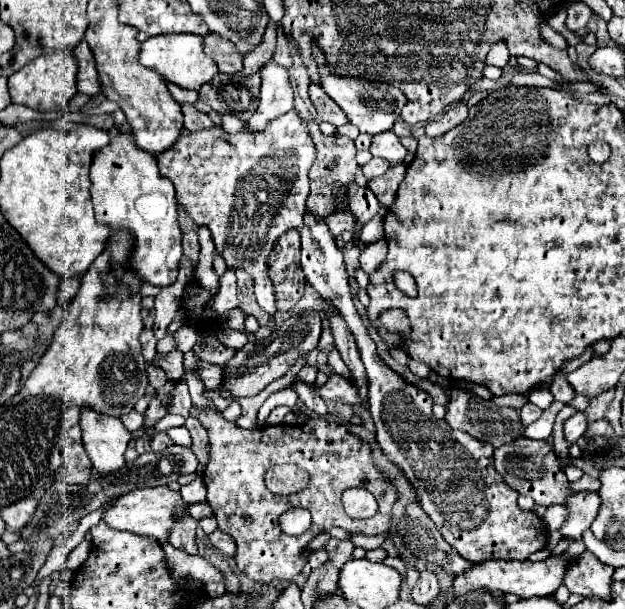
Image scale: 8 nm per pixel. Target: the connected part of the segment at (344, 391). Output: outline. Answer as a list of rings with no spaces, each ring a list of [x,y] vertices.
[[[332,372],[328,382],[316,390],[324,400],[334,400],[334,402],[344,402],[350,406],[362,406],[362,400],[358,400],[358,392],[354,392],[354,384],[350,384],[348,378],[342,378]]]

